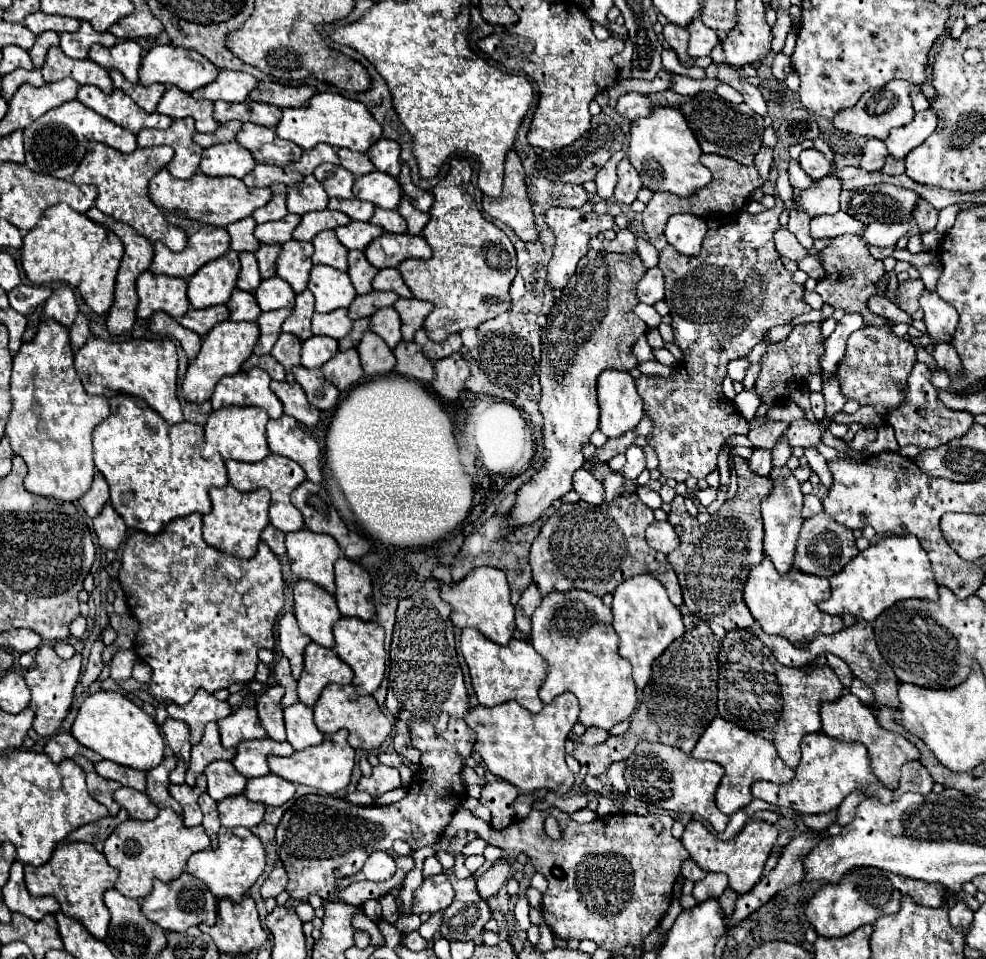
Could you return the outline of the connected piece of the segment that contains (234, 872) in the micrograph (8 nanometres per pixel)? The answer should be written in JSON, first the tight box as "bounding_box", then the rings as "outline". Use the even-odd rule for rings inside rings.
{"bounding_box":[188,827,266,903],"outline":[[[222,827],[218,831],[218,841],[220,841],[218,849],[206,849],[202,853],[194,853],[188,859],[188,873],[202,879],[218,899],[232,899],[240,903],[244,893],[256,883],[256,879],[262,875],[266,867],[264,847],[260,839],[256,839],[256,835],[246,827],[236,829]]]}

